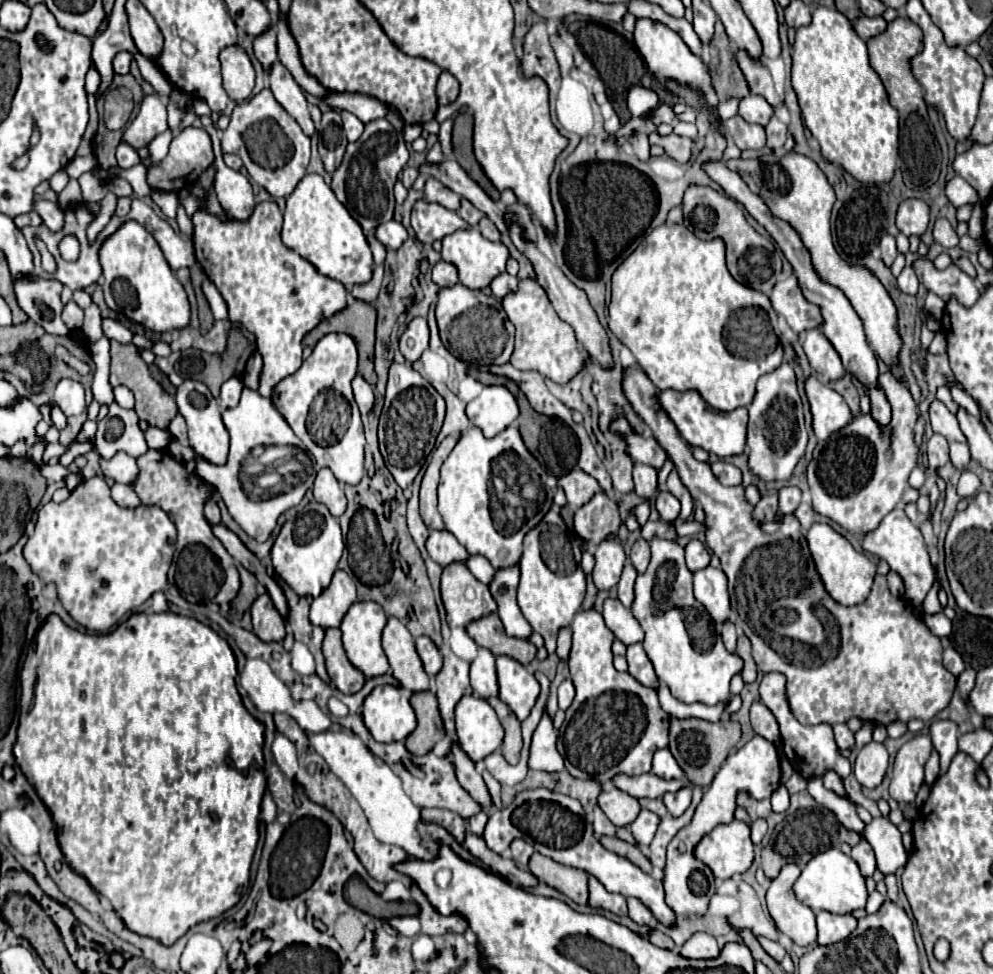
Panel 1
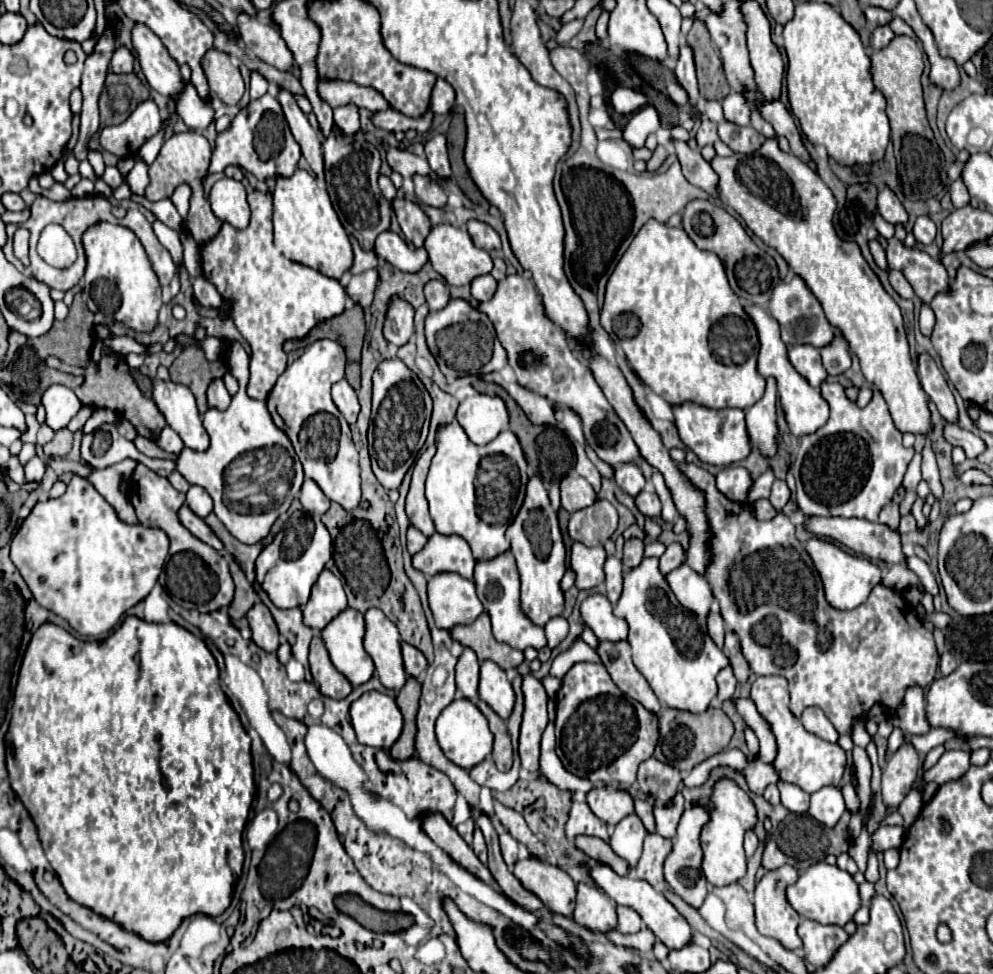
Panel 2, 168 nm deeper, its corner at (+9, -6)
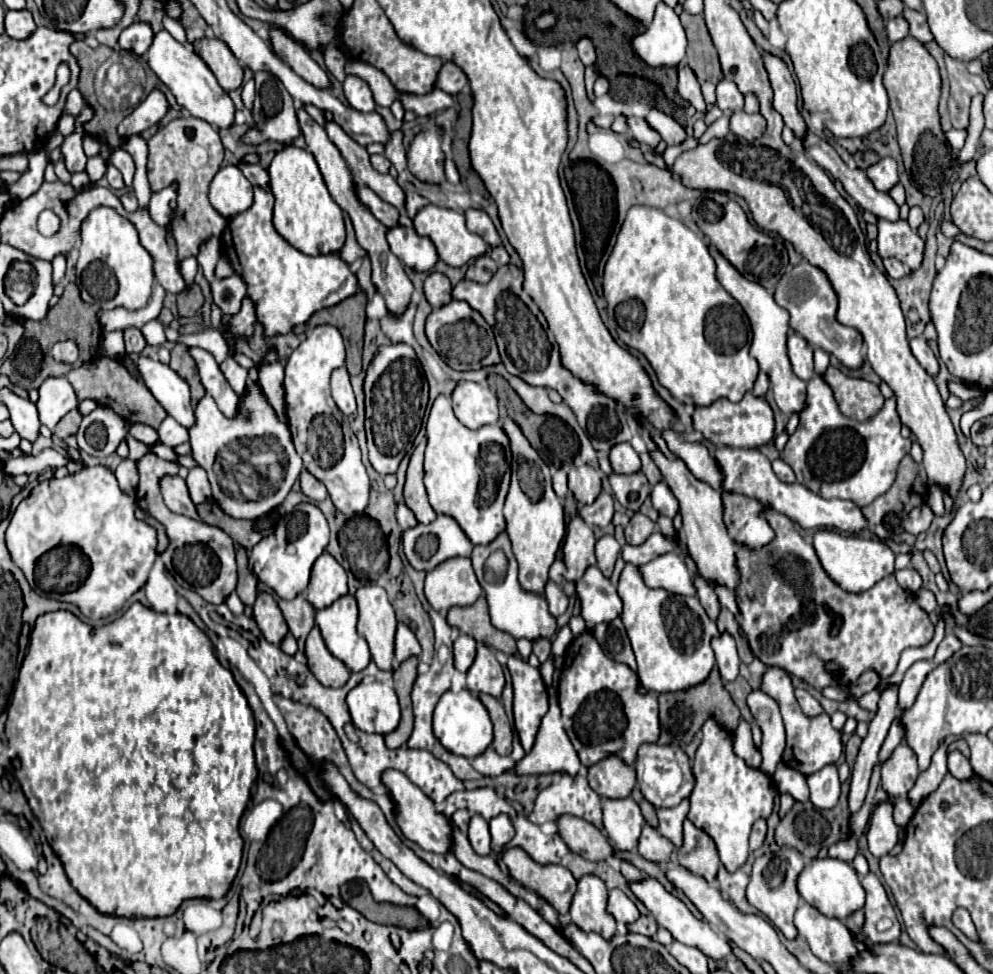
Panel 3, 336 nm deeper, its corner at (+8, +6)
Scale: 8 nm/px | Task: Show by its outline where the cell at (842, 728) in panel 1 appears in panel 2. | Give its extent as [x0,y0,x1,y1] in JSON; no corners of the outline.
[800,708,838,742]

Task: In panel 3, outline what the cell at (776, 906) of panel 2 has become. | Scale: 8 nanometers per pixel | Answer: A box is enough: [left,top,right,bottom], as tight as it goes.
[747,848,803,940]

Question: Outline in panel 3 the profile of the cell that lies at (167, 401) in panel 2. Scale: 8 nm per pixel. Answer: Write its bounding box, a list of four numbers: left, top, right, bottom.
[137,358,195,428]

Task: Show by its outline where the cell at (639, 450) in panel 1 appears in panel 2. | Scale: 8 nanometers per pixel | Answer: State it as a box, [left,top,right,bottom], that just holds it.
[476,274,640,466]

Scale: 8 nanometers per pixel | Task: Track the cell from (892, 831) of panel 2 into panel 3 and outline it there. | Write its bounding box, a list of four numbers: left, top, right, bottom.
[893,800,915,826]

